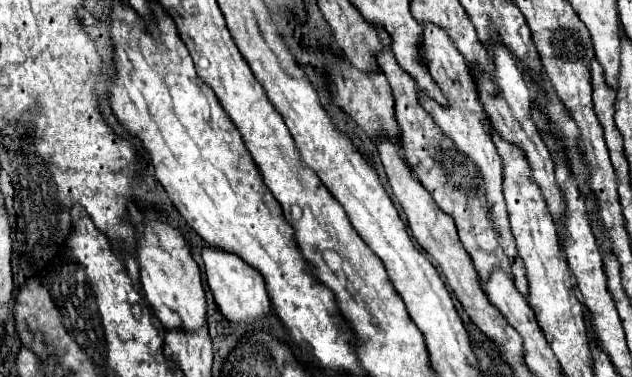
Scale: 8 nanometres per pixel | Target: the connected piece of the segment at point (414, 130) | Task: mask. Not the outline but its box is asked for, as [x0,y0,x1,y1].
[379,52,511,282]

